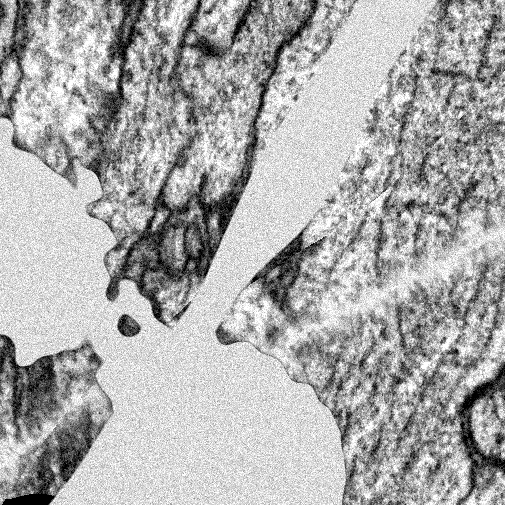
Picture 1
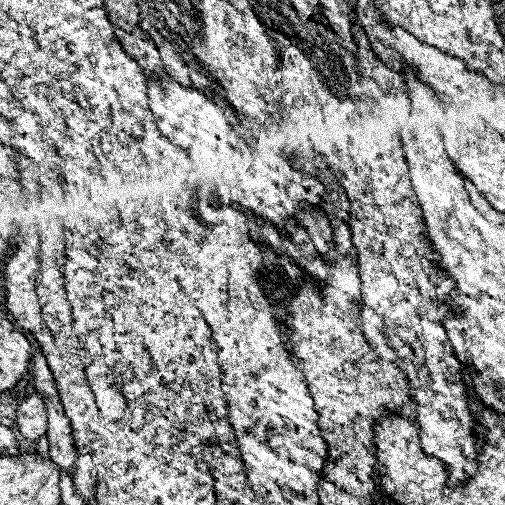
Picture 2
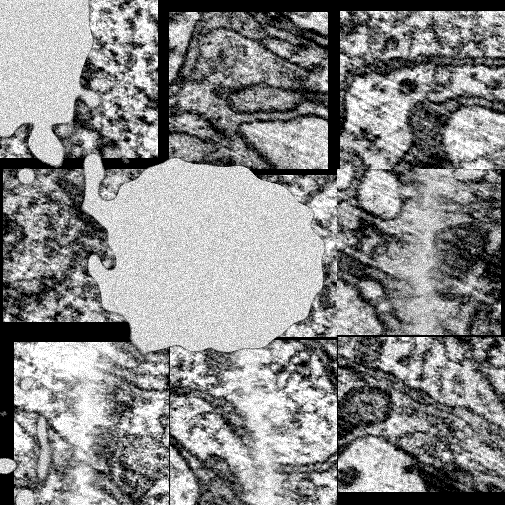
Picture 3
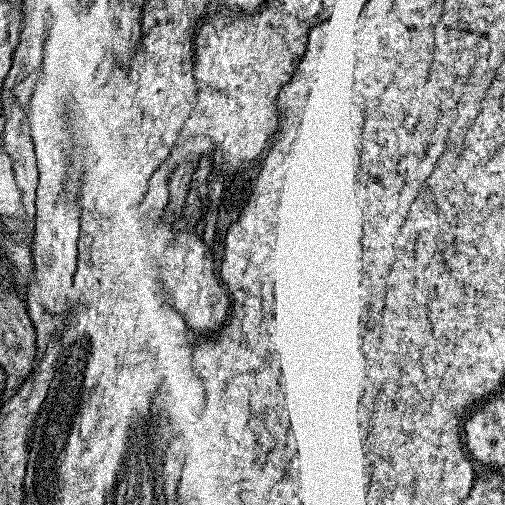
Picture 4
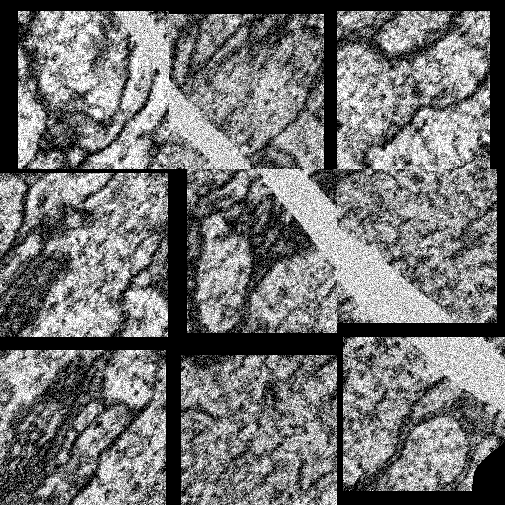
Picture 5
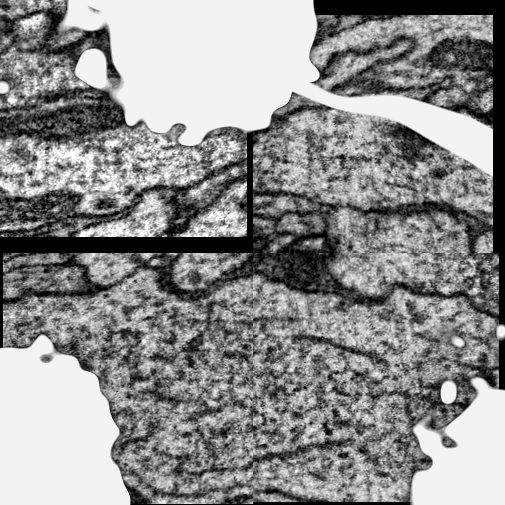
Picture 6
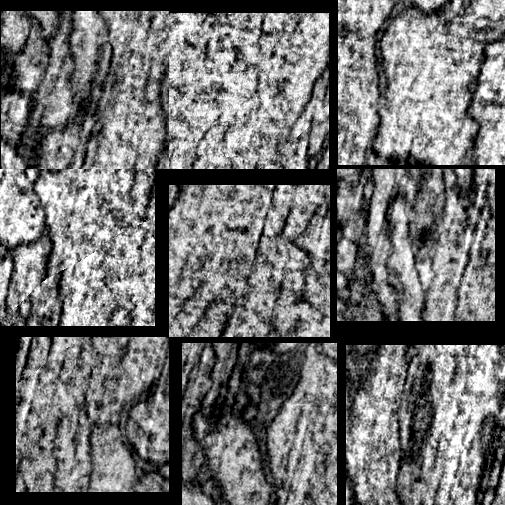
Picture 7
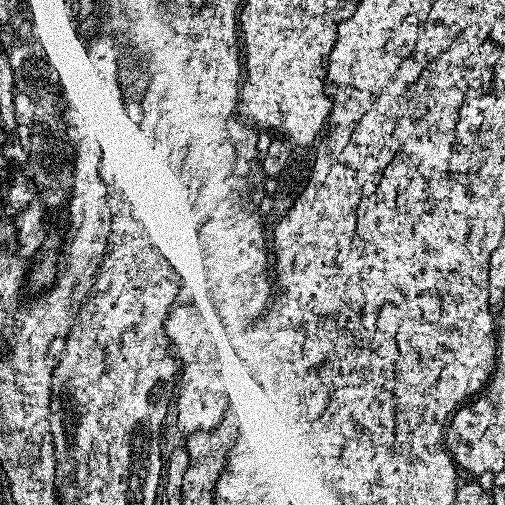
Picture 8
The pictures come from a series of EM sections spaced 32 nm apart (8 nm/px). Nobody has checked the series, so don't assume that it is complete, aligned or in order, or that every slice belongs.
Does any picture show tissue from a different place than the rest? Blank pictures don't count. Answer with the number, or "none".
3

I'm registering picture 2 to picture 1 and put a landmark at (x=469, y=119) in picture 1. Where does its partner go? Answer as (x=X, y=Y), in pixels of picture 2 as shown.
(x=191, y=464)

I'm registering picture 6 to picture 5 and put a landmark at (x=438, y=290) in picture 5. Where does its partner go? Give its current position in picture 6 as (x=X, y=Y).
(x=314, y=440)

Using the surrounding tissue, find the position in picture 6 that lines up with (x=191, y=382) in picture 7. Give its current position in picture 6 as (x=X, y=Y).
(x=277, y=196)

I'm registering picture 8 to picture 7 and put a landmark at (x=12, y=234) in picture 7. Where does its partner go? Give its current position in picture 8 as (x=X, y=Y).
(x=191, y=424)

